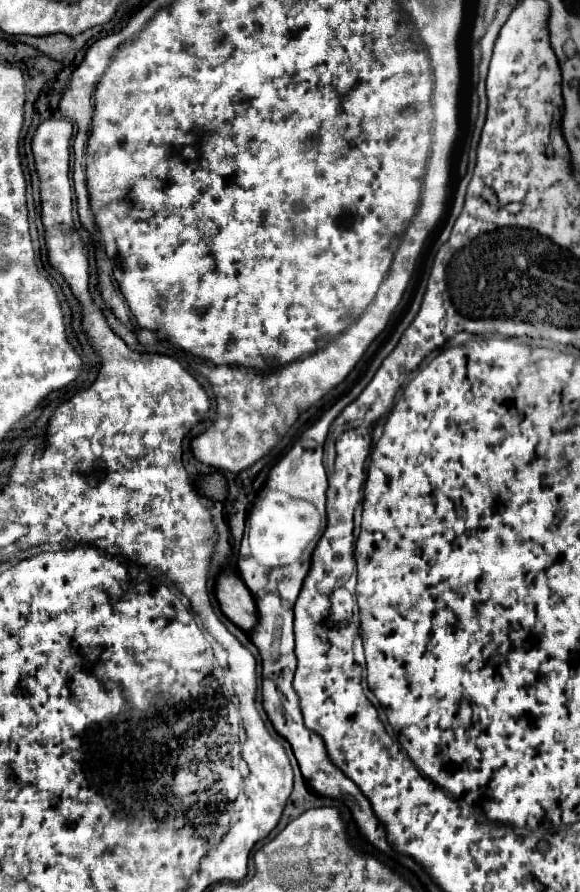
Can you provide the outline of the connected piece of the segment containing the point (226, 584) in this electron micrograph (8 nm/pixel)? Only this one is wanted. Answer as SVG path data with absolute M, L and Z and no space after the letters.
M231 569L221 573L215 585L215 597L225 617L233 621L239 629L251 633L257 627L259 615L257 615L255 599L237 573L233 573Z

